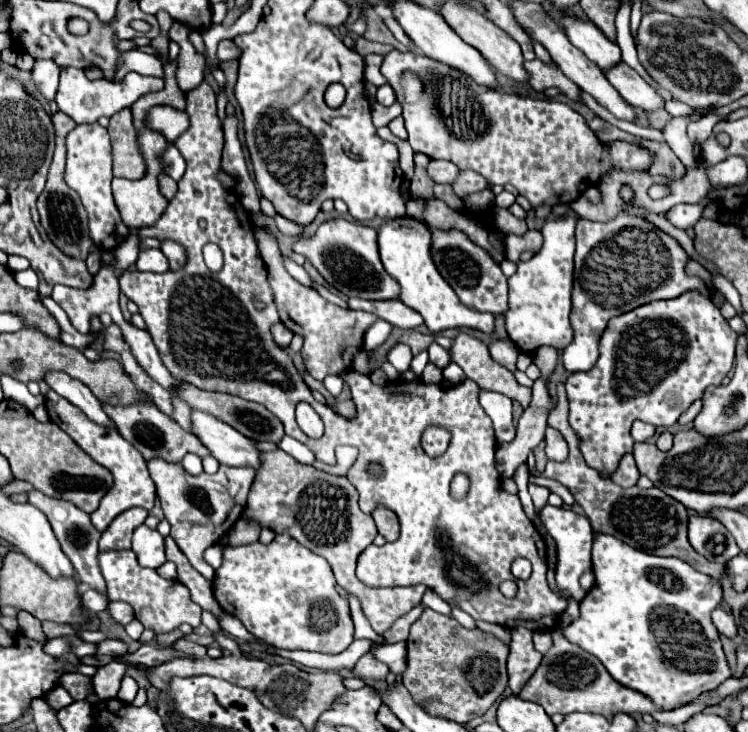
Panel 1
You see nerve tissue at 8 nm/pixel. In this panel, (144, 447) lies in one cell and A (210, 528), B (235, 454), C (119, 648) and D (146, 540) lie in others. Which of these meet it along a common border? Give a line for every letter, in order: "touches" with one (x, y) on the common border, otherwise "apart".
A: touches (164, 460)
B: touches (202, 443)
C: apart
D: apart

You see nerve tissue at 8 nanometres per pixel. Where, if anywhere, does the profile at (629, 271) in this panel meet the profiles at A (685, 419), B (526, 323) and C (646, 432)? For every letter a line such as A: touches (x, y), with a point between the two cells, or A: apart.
A: apart
B: touches (572, 285)
C: apart

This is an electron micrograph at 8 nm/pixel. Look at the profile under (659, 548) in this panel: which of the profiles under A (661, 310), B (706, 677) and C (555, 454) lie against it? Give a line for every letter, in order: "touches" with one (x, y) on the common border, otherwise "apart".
A: touches (580, 446)
B: touches (657, 554)
C: touches (566, 443)

